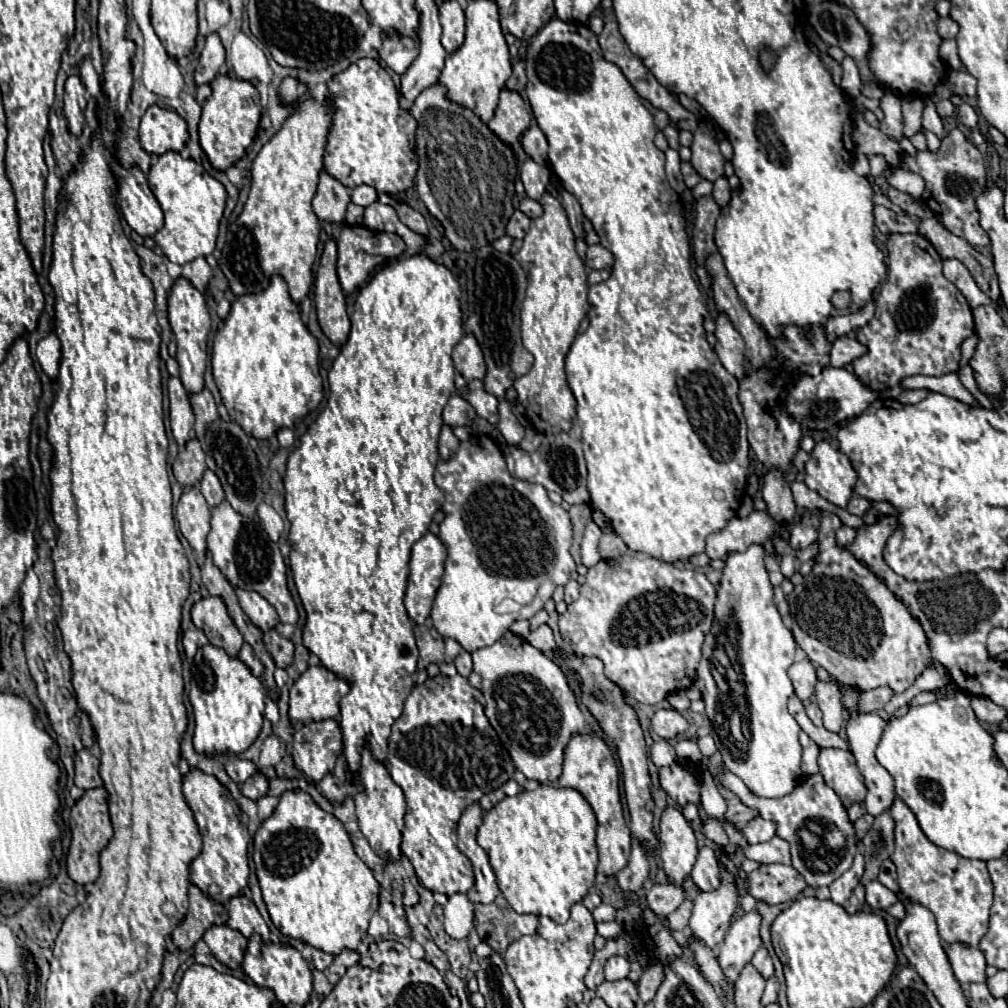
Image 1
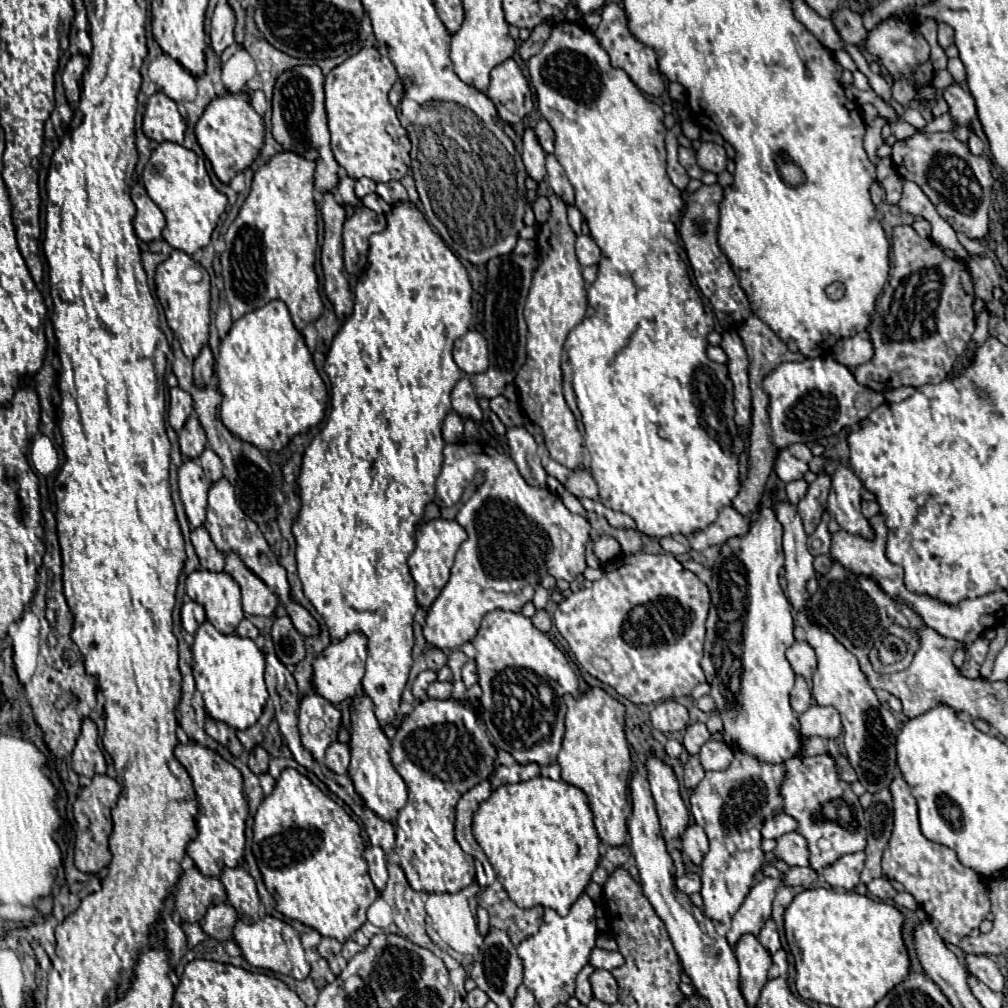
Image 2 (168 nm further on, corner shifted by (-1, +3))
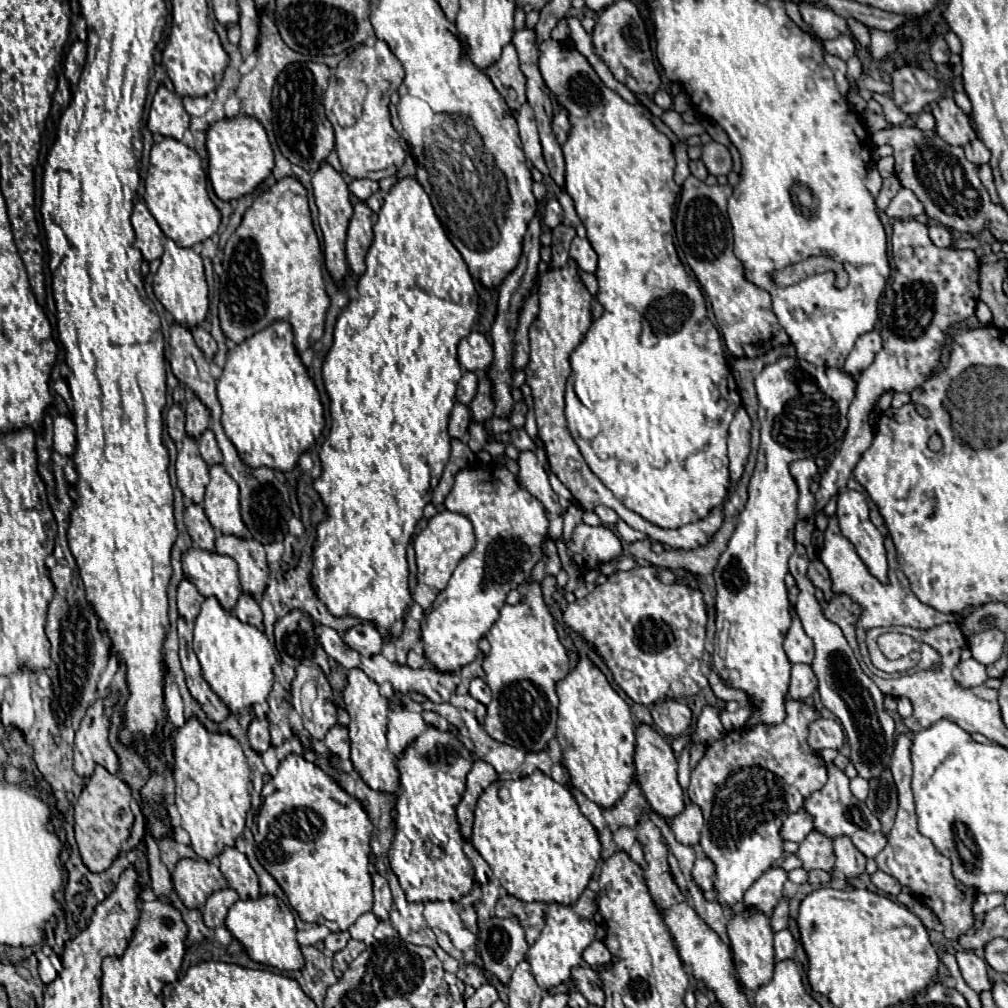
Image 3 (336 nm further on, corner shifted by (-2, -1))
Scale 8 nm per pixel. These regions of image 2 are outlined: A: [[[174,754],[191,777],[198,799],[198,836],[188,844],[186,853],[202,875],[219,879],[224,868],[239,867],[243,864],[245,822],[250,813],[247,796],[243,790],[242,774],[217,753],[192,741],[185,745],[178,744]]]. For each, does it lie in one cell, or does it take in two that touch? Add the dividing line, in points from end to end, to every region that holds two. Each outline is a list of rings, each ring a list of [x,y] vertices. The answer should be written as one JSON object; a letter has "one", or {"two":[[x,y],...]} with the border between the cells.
{"A":"one"}

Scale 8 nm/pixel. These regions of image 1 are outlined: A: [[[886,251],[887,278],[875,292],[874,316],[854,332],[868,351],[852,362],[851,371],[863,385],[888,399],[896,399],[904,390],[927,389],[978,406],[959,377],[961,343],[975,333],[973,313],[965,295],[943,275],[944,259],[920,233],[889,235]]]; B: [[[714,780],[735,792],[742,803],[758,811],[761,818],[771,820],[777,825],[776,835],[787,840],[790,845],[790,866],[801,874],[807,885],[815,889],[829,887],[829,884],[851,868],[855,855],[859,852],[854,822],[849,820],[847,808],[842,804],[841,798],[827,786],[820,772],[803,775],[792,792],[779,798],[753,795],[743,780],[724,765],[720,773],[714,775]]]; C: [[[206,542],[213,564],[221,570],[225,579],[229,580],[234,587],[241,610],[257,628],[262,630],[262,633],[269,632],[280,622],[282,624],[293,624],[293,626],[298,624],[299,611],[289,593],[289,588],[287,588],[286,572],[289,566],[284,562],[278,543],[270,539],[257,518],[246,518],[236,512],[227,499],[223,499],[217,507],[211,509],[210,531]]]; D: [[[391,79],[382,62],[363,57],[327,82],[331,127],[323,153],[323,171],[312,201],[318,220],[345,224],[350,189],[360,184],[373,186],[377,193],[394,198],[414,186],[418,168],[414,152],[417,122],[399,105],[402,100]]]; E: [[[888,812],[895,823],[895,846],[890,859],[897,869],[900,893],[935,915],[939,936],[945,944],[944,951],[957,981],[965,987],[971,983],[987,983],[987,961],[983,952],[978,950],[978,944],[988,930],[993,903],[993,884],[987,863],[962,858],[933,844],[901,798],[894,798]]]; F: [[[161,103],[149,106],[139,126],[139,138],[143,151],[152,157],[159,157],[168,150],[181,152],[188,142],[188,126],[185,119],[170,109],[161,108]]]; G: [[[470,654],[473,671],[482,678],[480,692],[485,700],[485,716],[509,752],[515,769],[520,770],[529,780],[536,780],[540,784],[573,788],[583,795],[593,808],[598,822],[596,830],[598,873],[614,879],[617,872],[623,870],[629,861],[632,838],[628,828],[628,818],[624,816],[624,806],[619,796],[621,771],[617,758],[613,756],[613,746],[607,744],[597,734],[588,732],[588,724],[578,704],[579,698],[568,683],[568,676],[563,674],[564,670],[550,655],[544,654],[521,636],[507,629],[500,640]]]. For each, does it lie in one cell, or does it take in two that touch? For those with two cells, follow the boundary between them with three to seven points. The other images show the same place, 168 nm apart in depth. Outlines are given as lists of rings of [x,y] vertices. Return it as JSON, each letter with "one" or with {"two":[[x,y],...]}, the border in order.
{"A":{"two":[[958,370],[948,371],[938,376],[909,375],[883,394]]},"B":"one","C":{"two":[[234,587],[239,586],[260,593],[274,608],[280,621]]},"D":{"two":[[323,168],[336,177],[349,189]]},"E":{"two":[[945,945],[959,942],[977,947]]},"F":"one","G":{"two":[[587,732],[576,732],[568,740],[563,751],[561,772],[556,784]]}}

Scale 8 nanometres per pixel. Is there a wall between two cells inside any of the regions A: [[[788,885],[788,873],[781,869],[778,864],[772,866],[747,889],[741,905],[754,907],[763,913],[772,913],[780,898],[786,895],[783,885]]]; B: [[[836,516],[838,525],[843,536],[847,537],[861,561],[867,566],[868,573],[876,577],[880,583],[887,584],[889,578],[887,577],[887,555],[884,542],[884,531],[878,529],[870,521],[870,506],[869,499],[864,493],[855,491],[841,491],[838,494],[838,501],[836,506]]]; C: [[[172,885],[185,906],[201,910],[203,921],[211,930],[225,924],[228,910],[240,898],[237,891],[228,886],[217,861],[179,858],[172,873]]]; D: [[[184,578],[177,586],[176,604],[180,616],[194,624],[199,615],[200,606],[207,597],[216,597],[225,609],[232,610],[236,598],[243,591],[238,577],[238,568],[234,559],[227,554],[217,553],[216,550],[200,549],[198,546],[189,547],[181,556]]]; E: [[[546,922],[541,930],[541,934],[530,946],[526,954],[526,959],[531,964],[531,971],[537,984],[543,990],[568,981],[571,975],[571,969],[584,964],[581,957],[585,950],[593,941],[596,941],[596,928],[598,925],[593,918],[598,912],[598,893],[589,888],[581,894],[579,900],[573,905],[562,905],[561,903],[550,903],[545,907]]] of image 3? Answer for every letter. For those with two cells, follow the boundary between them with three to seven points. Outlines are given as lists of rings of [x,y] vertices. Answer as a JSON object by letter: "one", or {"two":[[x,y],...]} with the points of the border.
{"A":"one","B":"one","C":{"two":[[227,886],[215,890],[205,900],[201,909]]},"D":{"two":[[184,578],[187,577],[205,597]]},"E":"one"}

